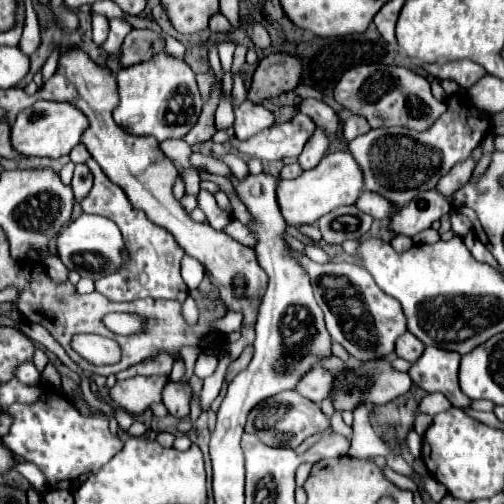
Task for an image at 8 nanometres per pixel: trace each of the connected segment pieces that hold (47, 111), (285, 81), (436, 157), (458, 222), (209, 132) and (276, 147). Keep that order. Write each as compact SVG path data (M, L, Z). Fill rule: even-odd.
M37 100L31 108L19 112L11 128L11 144L23 156L61 158L67 156L81 142L81 136L87 128L89 128L89 120L75 104Z
M273 52L265 56L253 76L253 84L247 92L247 98L255 104L261 104L263 100L271 96L279 96L283 92L293 90L299 84L301 78L301 58L299 56L289 56L281 52Z
M455 94L455 96L447 96L445 98L447 104L447 112L443 112L439 116L439 120L435 120L427 130L419 132L419 130L409 130L409 128L377 128L377 130L369 130L367 134L351 140L349 144L349 152L353 154L353 158L359 162L363 176L365 176L365 190L371 192L379 192L385 198L389 198L395 206L403 206L407 202L411 202L421 190L431 190L437 186L437 182L461 160L467 160L471 156L471 152L481 144L481 140L491 132L491 118L487 112L479 110L469 94Z
M451 212L451 228L453 228L453 232L457 236L465 236L471 230L471 224L469 224L469 220L465 216L459 216L459 214Z
M215 90L213 96L211 96L211 100L203 106L201 118L197 120L197 124L193 126L193 130L183 136L183 140L185 140L189 146L199 144L199 142L205 142L205 140L209 140L209 138L215 134L213 114L215 114L215 108L217 108L217 96L219 96L219 90Z
M299 112L293 120L265 128L259 134L251 136L249 140L241 142L235 136L231 136L229 142L237 154L243 154L247 158L285 160L285 158L297 158L301 154L313 130L315 122Z

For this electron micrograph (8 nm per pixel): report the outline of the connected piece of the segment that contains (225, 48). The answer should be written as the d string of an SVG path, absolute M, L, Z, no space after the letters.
M231 38L219 42L219 58L221 58L221 66L223 66L225 70L231 68L231 58L233 58L233 50L235 50L235 46L237 46L237 42L231 40Z

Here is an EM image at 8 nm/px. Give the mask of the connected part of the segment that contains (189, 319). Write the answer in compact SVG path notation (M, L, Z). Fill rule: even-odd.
M190 294L182 305L182 314L188 324L195 324L199 318L197 305Z

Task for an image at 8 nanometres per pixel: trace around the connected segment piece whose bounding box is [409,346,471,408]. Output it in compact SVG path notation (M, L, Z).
M427 346L421 358L411 366L411 380L425 392L441 392L457 408L469 408L469 398L461 392L457 382L461 356L441 348Z

